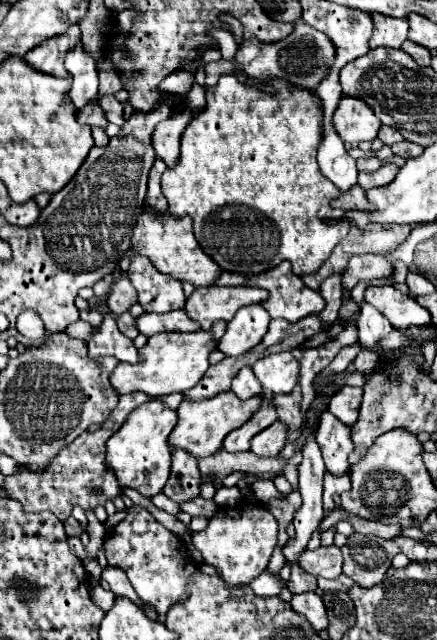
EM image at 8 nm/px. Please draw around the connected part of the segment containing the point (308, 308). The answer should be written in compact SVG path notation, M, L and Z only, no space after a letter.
M282 261L278 267L260 273L260 275L234 275L234 273L222 273L216 281L216 285L248 285L248 287L260 287L266 289L270 293L270 299L264 301L264 309L270 313L270 317L308 317L314 313L320 313L324 309L324 299L318 291L312 291L310 287L304 285L304 281L300 277L296 277L292 273L292 267L288 261Z

